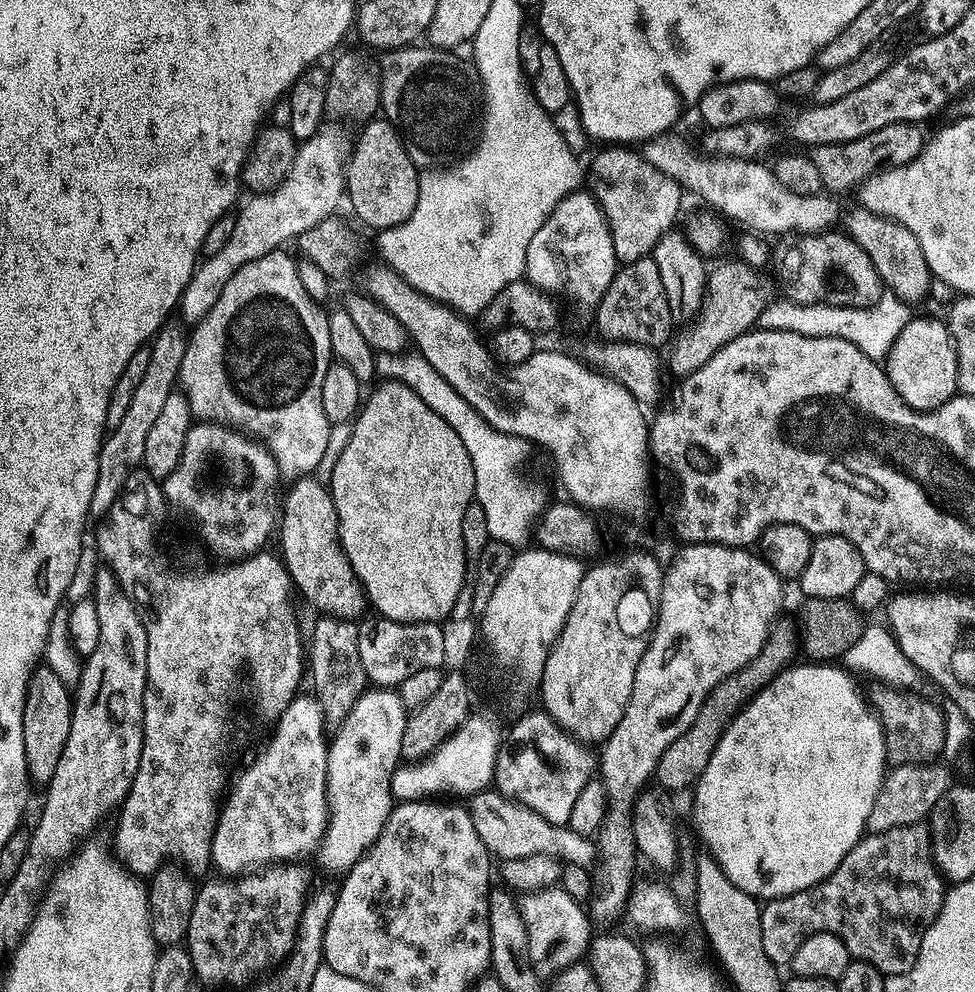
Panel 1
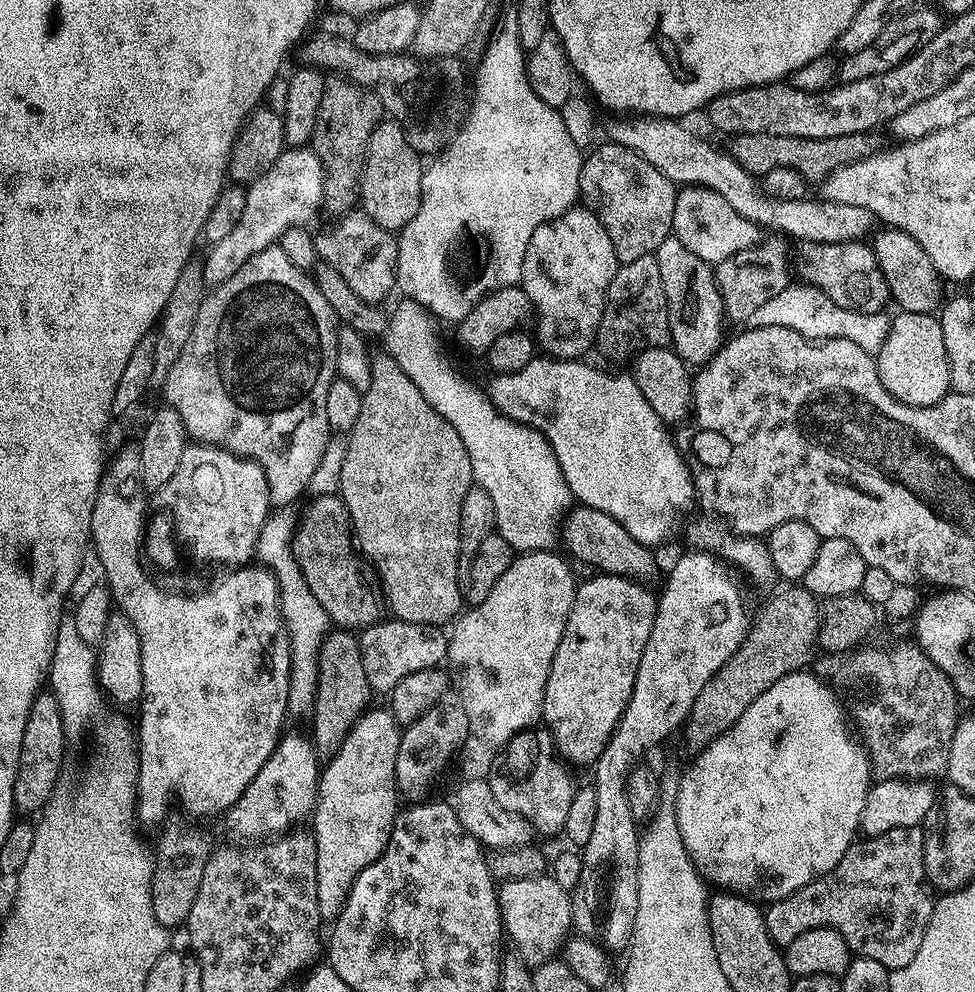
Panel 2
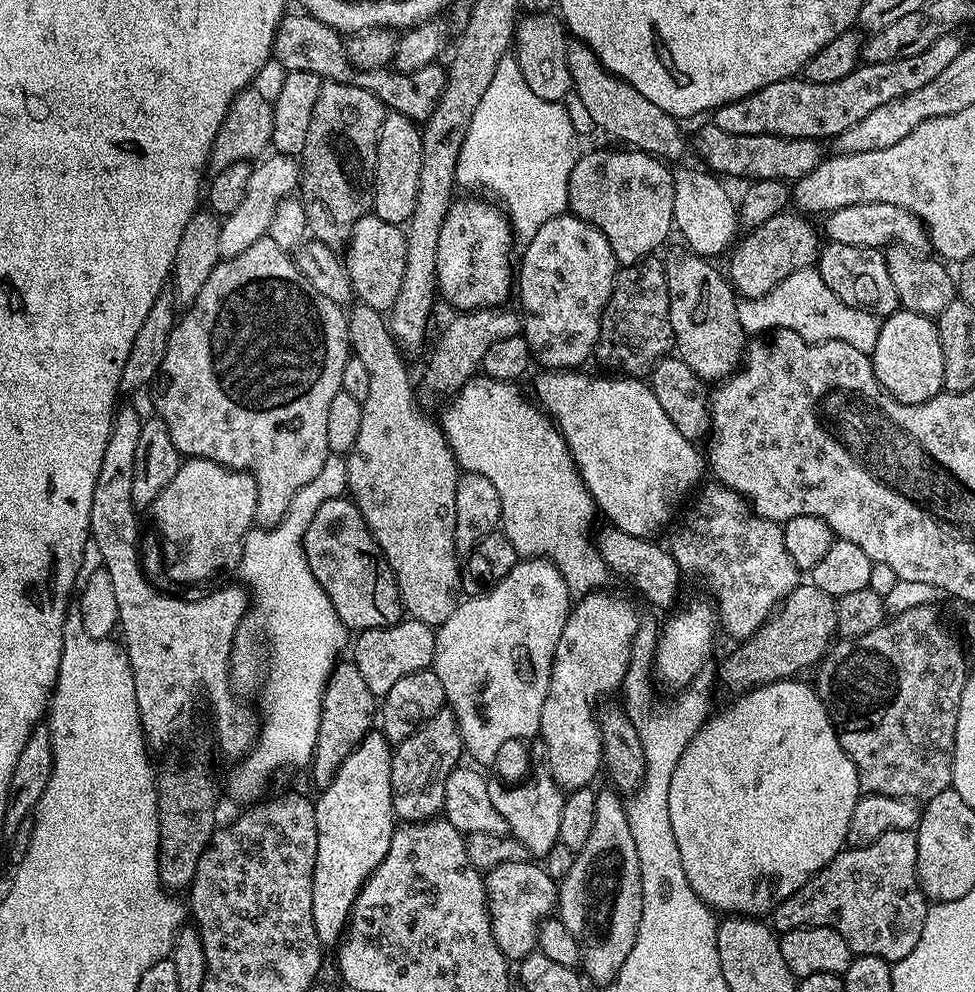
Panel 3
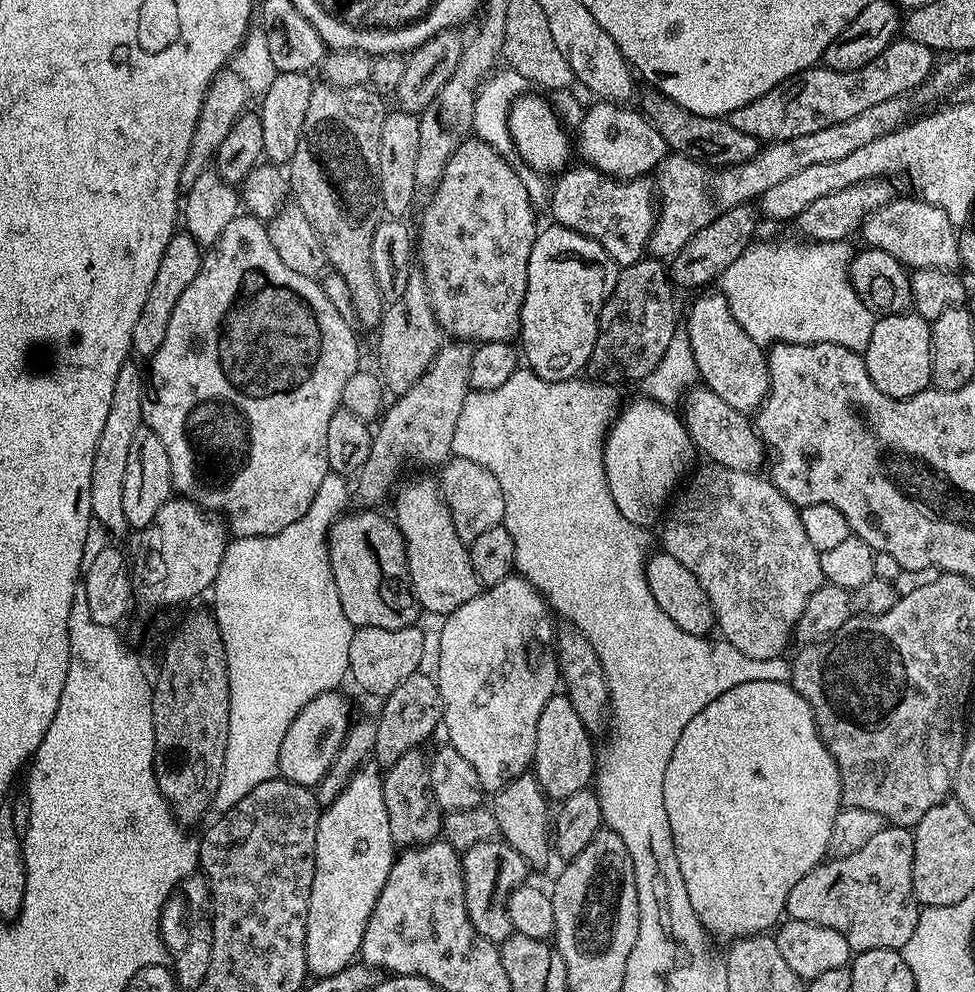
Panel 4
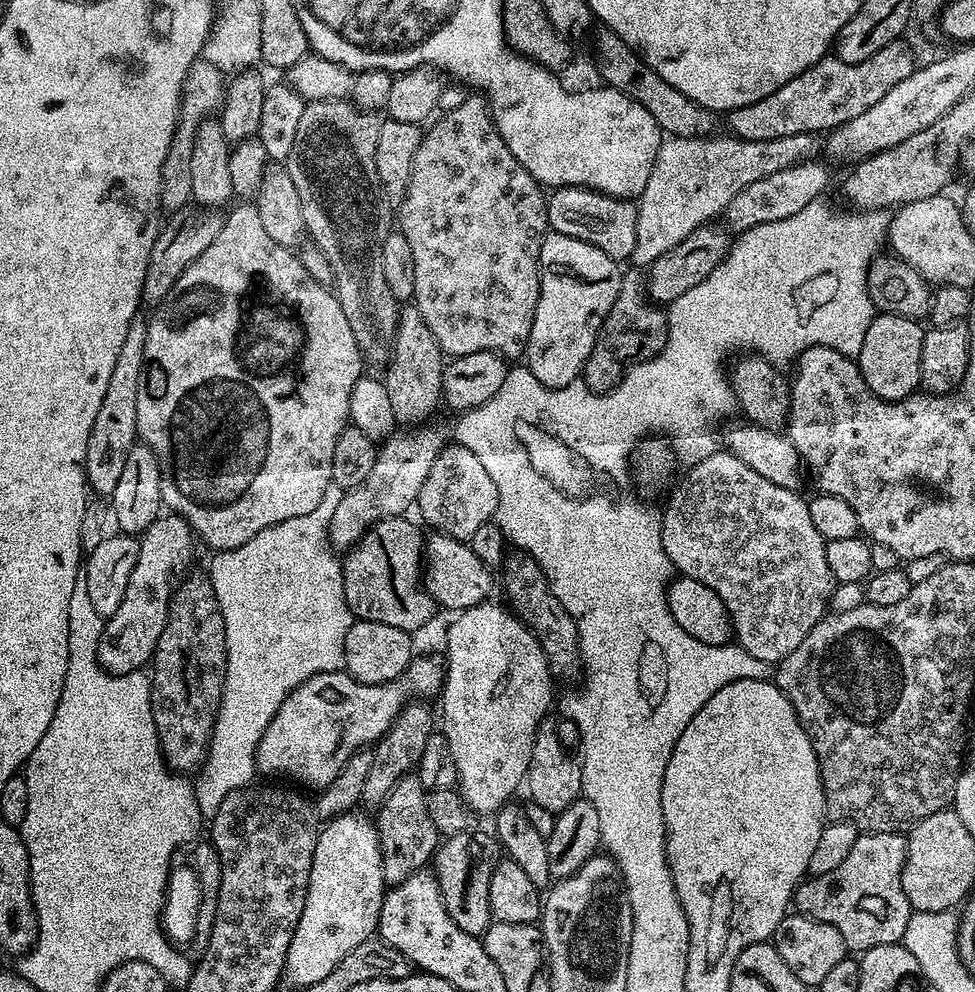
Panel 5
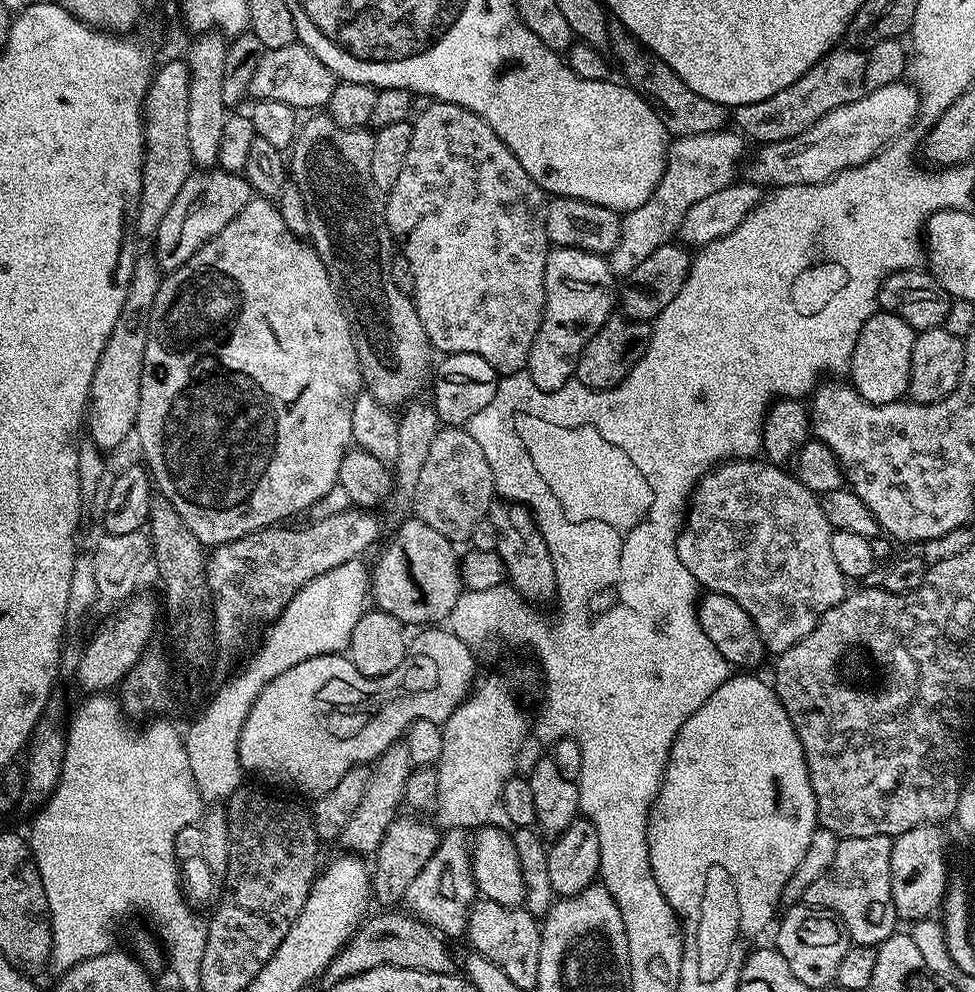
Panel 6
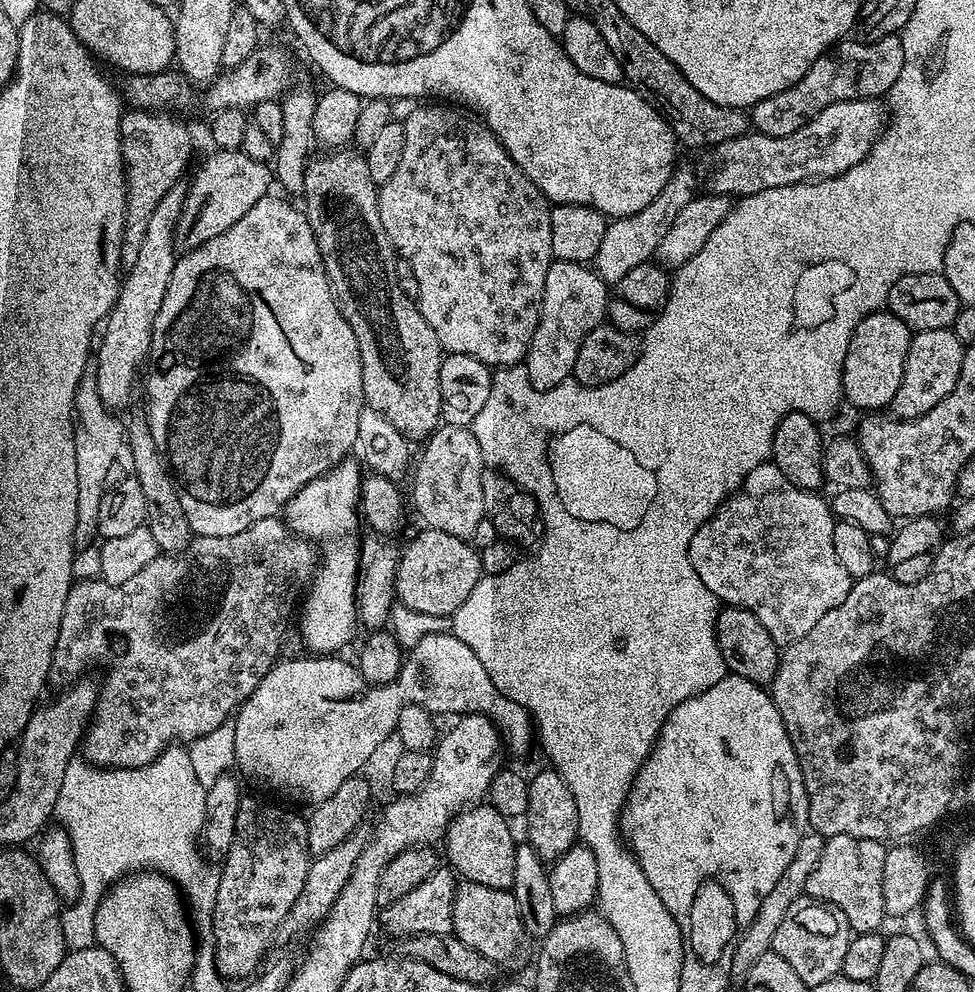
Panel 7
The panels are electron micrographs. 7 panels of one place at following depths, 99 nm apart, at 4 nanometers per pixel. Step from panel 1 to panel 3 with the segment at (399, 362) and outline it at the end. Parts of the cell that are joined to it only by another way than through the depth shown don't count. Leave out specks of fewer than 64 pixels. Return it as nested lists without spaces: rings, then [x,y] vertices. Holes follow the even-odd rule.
[[[483,374],[473,376],[471,380],[466,381],[461,386],[459,392],[451,397],[452,405],[445,410],[444,420],[442,419],[444,436],[452,448],[452,453],[456,455],[457,465],[464,472],[481,472],[486,478],[490,478],[490,482],[494,482],[494,490],[498,490],[498,498],[500,499],[499,527],[502,529],[504,536],[510,538],[510,542],[514,542],[517,557],[551,560],[552,565],[562,574],[569,593],[576,598],[587,596],[593,590],[603,589],[607,585],[604,583],[607,582],[608,576],[610,577],[610,569],[605,564],[603,557],[600,556],[599,547],[594,543],[594,540],[588,537],[588,531],[592,528],[592,519],[598,516],[596,501],[592,499],[588,487],[584,485],[584,480],[580,477],[580,471],[576,468],[575,461],[572,460],[572,451],[568,449],[568,444],[564,441],[564,435],[554,423],[552,416],[543,407],[537,406],[538,408],[535,408],[516,387],[517,385],[512,382],[489,380]]]

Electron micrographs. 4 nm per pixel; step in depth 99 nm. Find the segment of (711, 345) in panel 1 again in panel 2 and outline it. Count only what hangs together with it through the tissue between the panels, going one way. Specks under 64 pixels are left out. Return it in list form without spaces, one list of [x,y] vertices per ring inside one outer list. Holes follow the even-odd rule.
[[[776,234],[769,235],[769,237],[769,240],[761,239],[759,243],[715,265],[716,285],[720,287],[720,295],[724,297],[724,310],[729,321],[747,322],[750,314],[758,310],[758,306],[770,302],[774,294],[782,294],[782,290],[789,287],[789,241]]]

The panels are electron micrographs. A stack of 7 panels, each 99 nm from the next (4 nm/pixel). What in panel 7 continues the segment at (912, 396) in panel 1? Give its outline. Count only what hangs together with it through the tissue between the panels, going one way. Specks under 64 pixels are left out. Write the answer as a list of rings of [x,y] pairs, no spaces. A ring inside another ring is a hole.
[[[887,310],[871,312],[854,330],[850,338],[850,346],[844,359],[843,399],[848,400],[856,408],[872,408],[868,410],[887,409],[892,403],[894,394],[898,394],[898,386],[902,382],[902,374],[906,370],[908,347],[914,333],[912,329]]]

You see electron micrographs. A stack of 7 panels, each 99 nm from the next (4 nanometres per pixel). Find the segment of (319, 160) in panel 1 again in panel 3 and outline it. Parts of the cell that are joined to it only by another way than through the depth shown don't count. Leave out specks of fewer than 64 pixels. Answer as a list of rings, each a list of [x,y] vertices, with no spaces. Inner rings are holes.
[[[265,155],[252,169],[250,182],[246,182],[246,198],[242,198],[238,210],[234,210],[229,216],[223,217],[220,226],[221,257],[237,256],[242,250],[246,250],[246,246],[262,239],[268,231],[271,219],[275,217],[277,204],[283,197],[289,197],[295,193],[297,188],[297,161],[291,156]]]

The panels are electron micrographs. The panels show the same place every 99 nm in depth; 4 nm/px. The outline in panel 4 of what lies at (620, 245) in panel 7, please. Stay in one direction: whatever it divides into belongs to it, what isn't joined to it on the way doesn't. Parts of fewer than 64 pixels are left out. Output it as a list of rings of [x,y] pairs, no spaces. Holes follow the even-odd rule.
[[[903,99],[878,102],[878,106],[870,106],[870,110],[862,110],[858,118],[846,118],[846,122],[838,122],[838,126],[826,126],[826,130],[818,130],[815,134],[802,134],[802,138],[790,138],[777,144],[761,147],[753,160],[744,164],[734,164],[723,169],[720,181],[716,184],[716,196],[724,208],[733,208],[735,204],[746,204],[755,201],[770,186],[778,186],[785,178],[799,174],[810,166],[822,166],[822,162],[838,162],[838,158],[847,158],[854,150],[861,149],[868,142],[874,142],[887,132],[901,127],[905,123],[908,108]],[[669,153],[661,160],[656,171],[656,188],[658,191],[659,206],[657,209],[657,225],[652,230],[652,237],[648,240],[648,252],[656,258],[671,258],[698,234],[700,228],[705,228],[712,221],[712,176],[707,172],[705,165],[698,160],[691,160],[680,153]]]

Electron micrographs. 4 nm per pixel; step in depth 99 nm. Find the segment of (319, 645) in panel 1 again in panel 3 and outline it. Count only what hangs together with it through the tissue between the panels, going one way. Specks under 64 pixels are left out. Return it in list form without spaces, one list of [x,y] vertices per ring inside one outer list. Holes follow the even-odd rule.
[[[351,662],[337,663],[332,669],[322,698],[316,749],[312,752],[310,773],[312,772],[312,780],[317,784],[317,789],[323,790],[330,786],[330,782],[334,782],[334,774],[338,774],[342,762],[346,762],[346,758],[350,758],[362,738],[366,738],[368,733],[373,731],[377,712],[378,698],[370,690],[370,686],[366,686],[358,666]]]

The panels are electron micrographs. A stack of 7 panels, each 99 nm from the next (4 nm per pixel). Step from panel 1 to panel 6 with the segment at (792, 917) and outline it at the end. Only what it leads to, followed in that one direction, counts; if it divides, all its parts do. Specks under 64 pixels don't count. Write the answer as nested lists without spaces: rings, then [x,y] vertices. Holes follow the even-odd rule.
[[[890,836],[843,837],[834,854],[834,862],[830,862],[830,870],[821,874],[804,895],[803,903],[809,908],[824,908],[843,924],[852,944],[875,946],[897,931],[898,917],[890,892],[892,842]]]

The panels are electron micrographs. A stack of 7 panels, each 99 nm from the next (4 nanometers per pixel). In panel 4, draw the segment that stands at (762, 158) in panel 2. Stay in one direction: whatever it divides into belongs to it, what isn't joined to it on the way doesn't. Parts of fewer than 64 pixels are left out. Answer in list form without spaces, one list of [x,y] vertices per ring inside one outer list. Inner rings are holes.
[[[649,87],[647,91],[642,100],[643,115],[656,127],[661,141],[667,144],[673,153],[688,156],[691,160],[713,160],[714,163],[720,164],[719,166],[731,166],[753,160],[760,151],[761,141],[750,138],[750,134],[742,134],[742,130],[734,130],[734,126],[730,126],[726,118],[694,114],[678,106],[678,102],[666,98],[666,94],[662,94],[654,87]]]

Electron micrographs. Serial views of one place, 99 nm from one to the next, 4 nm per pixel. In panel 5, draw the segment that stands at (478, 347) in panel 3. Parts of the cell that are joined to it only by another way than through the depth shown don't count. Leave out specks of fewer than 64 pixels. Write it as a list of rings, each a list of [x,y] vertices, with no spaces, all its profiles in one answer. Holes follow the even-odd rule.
[[[424,426],[393,432],[379,445],[376,461],[374,466],[370,466],[366,479],[358,487],[345,491],[328,527],[329,541],[337,549],[353,548],[379,520],[404,516],[407,508],[419,501],[422,482],[426,482],[426,474],[430,474],[430,466],[434,466],[434,458],[438,458],[442,447],[438,429],[420,427]]]

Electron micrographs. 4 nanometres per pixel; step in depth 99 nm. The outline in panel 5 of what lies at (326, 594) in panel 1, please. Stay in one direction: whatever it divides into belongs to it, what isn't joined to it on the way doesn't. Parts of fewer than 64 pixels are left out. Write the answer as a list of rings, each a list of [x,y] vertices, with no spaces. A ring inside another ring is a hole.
[[[404,516],[379,520],[343,557],[344,597],[357,620],[377,620],[416,634],[432,620],[438,605],[422,583],[426,540]]]

